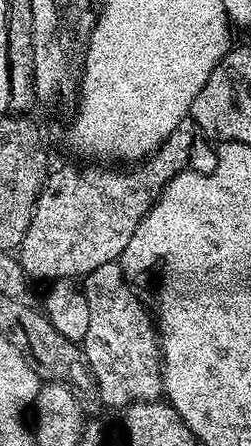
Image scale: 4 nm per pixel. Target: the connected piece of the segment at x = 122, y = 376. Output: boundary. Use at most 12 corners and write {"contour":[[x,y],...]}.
{"contour":[[118,261],[86,274],[104,405],[163,396],[156,322]]}

